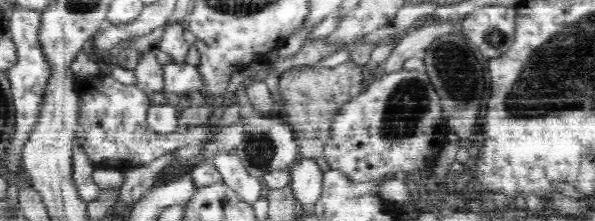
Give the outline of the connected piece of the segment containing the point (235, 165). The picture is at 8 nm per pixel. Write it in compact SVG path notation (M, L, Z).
M222 152L211 158L221 175L221 181L228 184L246 203L253 204L260 199L262 181L248 174L240 158L233 152Z

